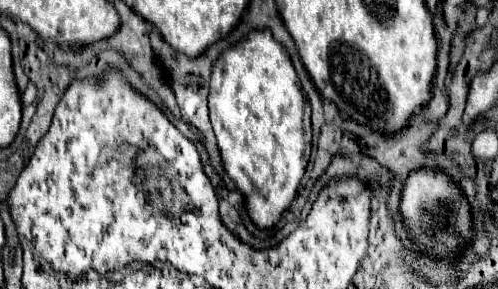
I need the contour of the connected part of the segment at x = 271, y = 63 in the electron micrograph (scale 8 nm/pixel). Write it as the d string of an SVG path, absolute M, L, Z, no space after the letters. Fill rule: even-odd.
M257 29L253 33L249 33L243 41L239 41L235 47L231 47L231 51L223 51L219 55L219 59L215 61L213 65L213 73L211 73L211 89L209 89L209 117L211 117L211 123L213 123L213 131L215 131L215 137L217 137L217 145L219 145L219 153L221 153L221 161L223 161L223 167L227 171L227 175L231 177L231 181L237 185L237 189L245 195L245 207L247 207L247 213L251 217L251 221L259 227L259 229L269 229L273 225L277 225L277 221L281 219L281 215L289 209L291 201L295 199L297 195L297 187L305 175L305 167L307 167L307 161L309 161L309 153L311 153L311 107L309 103L305 101L305 95L301 93L301 83L299 83L299 77L293 69L293 63L289 59L289 55L285 53L283 45L279 45L271 31L269 29Z

